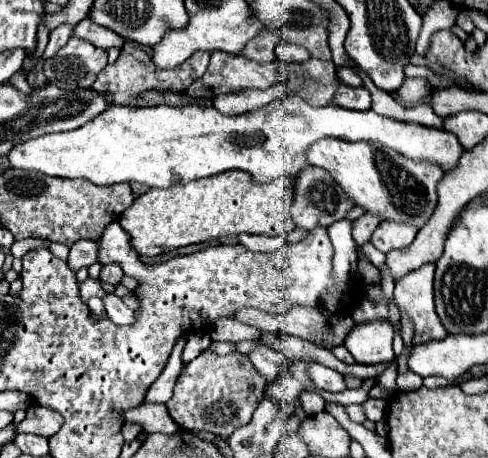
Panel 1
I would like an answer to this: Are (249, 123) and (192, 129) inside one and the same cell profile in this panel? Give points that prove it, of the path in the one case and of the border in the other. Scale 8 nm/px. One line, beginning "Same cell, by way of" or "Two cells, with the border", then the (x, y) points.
Same cell, by way of (220, 126)

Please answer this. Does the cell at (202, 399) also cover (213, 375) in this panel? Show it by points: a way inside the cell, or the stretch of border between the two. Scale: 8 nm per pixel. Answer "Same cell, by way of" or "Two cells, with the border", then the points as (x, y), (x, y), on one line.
Same cell, by way of (204, 397)

